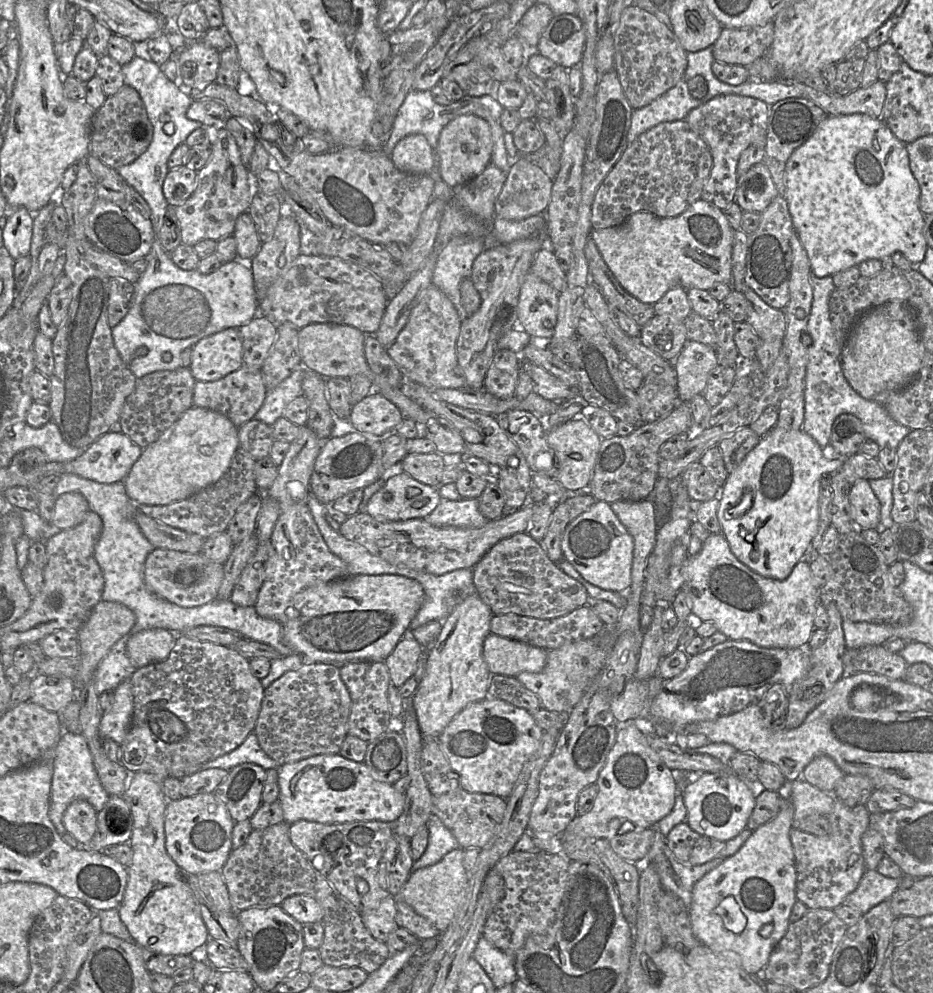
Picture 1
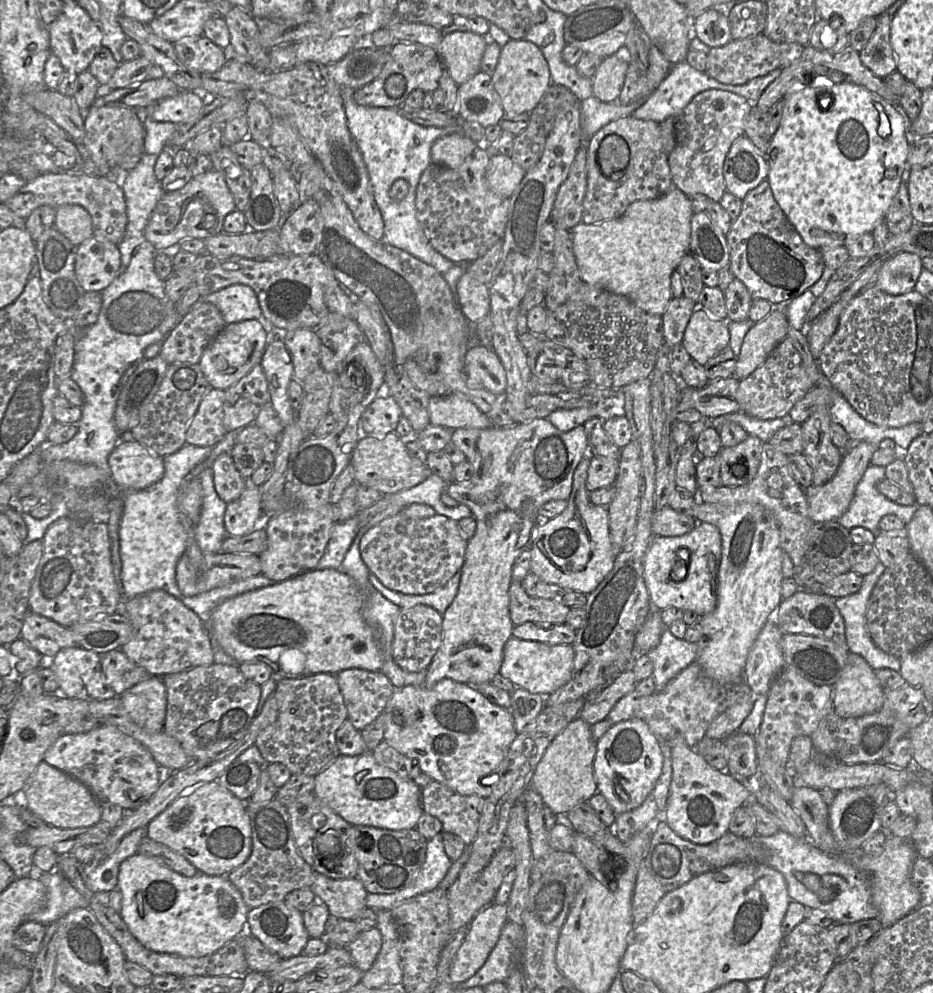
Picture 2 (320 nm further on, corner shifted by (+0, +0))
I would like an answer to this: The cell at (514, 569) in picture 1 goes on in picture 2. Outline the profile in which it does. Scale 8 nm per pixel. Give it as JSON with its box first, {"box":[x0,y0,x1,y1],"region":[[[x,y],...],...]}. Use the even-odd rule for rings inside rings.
{"box":[509,580,571,626],"region":[[[512,580],[509,599],[510,618],[514,626],[526,622],[564,624],[571,610],[555,600],[529,596],[520,581]]]}

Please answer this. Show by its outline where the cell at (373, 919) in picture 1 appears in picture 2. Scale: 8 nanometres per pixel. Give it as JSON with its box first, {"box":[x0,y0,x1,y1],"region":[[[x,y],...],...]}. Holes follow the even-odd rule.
{"box":[310,871,368,921],"region":[[[314,871],[310,889],[328,907],[332,919],[355,921],[366,908],[368,892],[357,878],[331,879]]]}

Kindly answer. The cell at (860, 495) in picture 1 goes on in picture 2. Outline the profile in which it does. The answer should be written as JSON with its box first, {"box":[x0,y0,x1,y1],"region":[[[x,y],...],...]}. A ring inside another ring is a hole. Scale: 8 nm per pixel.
{"box":[805,442,877,523],"region":[[[854,442],[850,449],[845,452],[836,474],[830,481],[817,487],[812,485],[805,491],[809,516],[814,523],[837,521],[843,515],[854,497],[857,484],[871,464],[872,455],[877,448],[868,442]]]}

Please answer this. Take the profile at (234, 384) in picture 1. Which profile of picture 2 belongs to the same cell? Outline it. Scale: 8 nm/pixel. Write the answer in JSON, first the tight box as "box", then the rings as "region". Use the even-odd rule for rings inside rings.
{"box":[186,388,225,447],"region":[[[215,388],[205,394],[187,429],[186,444],[213,447],[224,438],[225,396],[225,390]]]}

